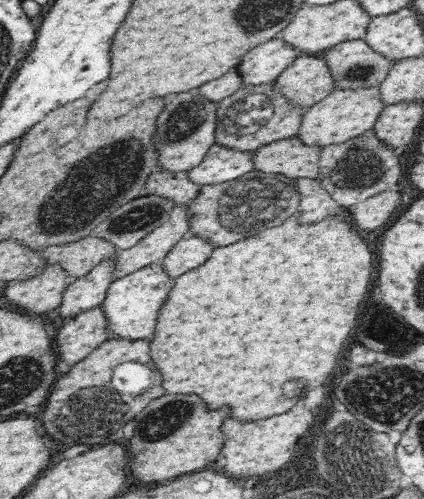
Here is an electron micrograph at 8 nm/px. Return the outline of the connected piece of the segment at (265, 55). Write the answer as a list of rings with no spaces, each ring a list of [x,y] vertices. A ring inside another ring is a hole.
[[[283,35],[268,39],[243,57],[238,66],[243,74],[243,83],[258,84],[277,80],[300,55],[302,54],[297,51],[297,47],[287,42]]]

